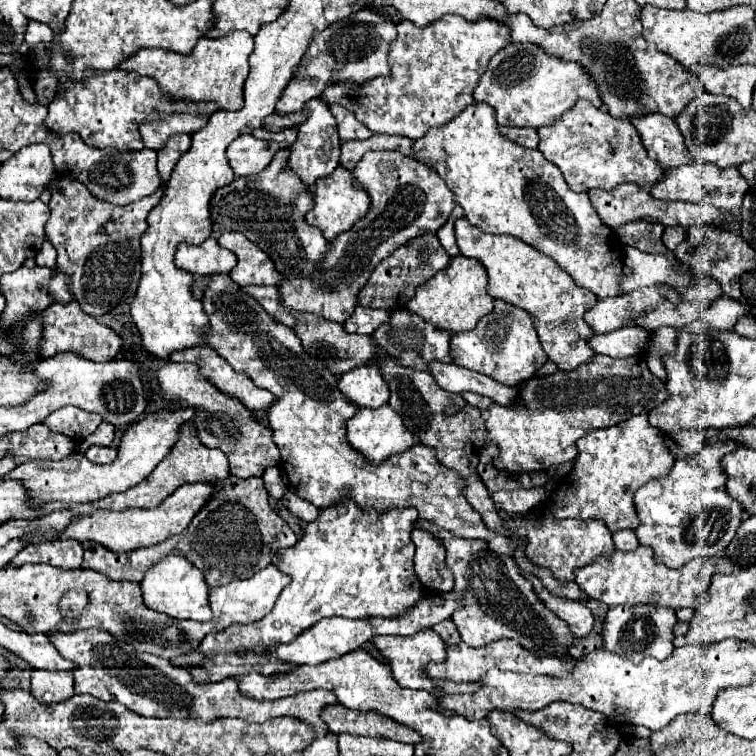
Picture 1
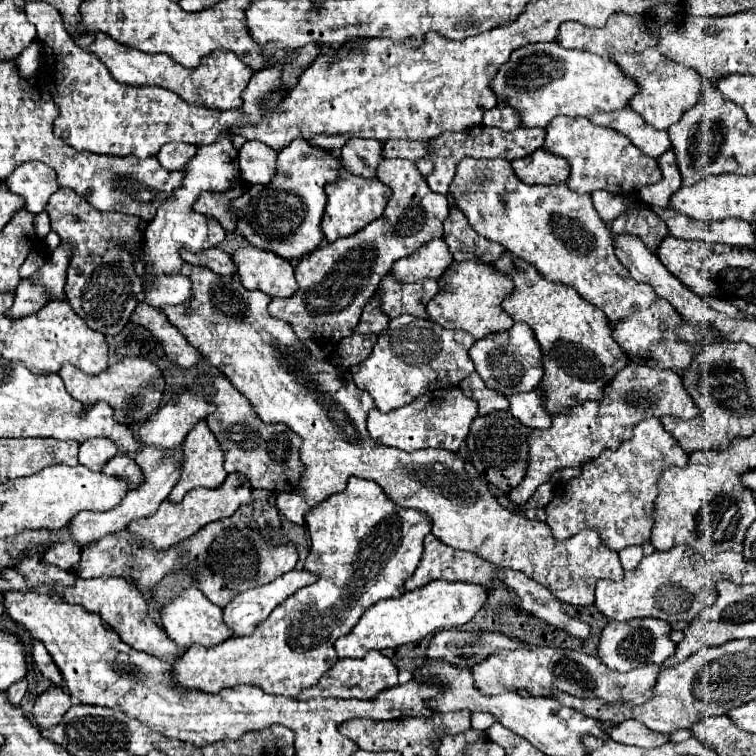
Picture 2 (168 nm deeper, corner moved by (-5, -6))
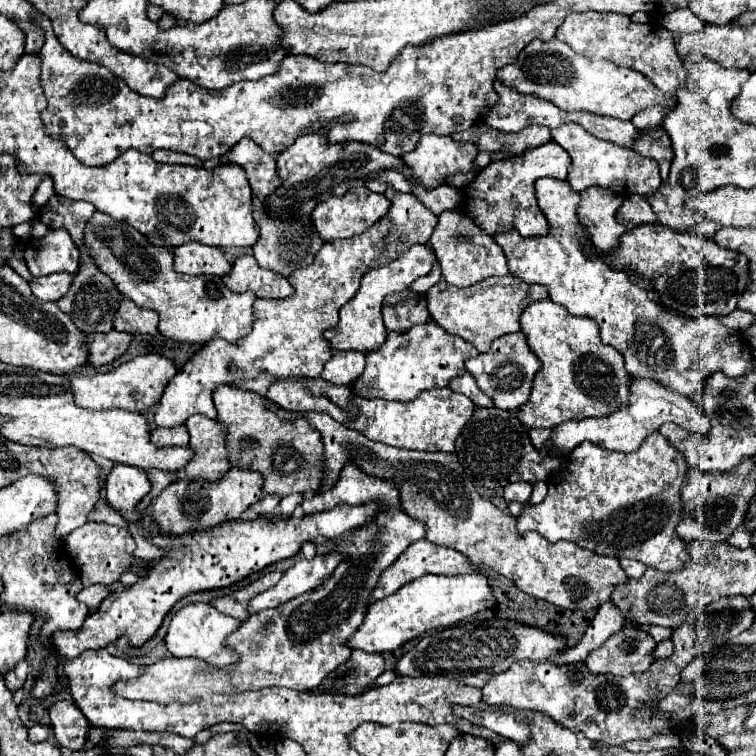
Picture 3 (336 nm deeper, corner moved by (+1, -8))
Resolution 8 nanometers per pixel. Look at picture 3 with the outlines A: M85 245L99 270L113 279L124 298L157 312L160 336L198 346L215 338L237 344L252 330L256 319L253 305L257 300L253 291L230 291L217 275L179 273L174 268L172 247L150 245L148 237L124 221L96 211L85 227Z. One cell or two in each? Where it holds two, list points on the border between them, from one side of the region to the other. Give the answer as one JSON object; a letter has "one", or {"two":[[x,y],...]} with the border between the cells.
{"A":"one"}

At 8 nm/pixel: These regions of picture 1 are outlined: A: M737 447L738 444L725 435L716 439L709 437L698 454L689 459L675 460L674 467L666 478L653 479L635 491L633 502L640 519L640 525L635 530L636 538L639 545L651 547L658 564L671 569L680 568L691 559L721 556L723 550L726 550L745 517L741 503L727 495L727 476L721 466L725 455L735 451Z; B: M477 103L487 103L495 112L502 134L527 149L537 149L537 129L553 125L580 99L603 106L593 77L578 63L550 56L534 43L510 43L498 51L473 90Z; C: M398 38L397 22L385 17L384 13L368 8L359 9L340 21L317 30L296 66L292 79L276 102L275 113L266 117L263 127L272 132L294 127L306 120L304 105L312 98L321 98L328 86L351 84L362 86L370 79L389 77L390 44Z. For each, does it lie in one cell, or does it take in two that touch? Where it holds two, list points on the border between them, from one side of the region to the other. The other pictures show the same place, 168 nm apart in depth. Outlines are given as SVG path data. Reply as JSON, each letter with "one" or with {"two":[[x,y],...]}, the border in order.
{"A":"one","B":{"two":[[499,126],[513,125],[531,127],[536,130]]},"C":{"two":[[303,109],[287,115],[274,113]]}}

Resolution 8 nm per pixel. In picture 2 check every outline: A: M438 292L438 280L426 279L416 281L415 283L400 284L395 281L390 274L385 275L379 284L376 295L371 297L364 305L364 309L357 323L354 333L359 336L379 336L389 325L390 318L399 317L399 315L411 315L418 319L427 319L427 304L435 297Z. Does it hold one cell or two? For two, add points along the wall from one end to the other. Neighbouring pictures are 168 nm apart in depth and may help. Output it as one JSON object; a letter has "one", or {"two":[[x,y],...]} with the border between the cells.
{"A":{"two":[[376,295],[379,297],[380,307],[390,317]]}}

